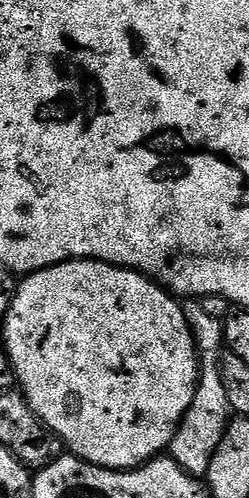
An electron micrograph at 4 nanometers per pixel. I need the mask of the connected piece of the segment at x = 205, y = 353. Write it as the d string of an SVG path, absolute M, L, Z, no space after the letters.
M185 300L183 307L196 340L196 352L200 355L200 381L196 384L194 403L190 403L186 415L180 421L180 430L174 435L170 446L170 456L190 476L204 479L207 478L210 471L214 451L218 451L218 443L222 443L222 439L226 435L230 420L226 387L222 383L220 374L220 359L225 352L224 322L212 318L207 311L202 311L199 300Z

